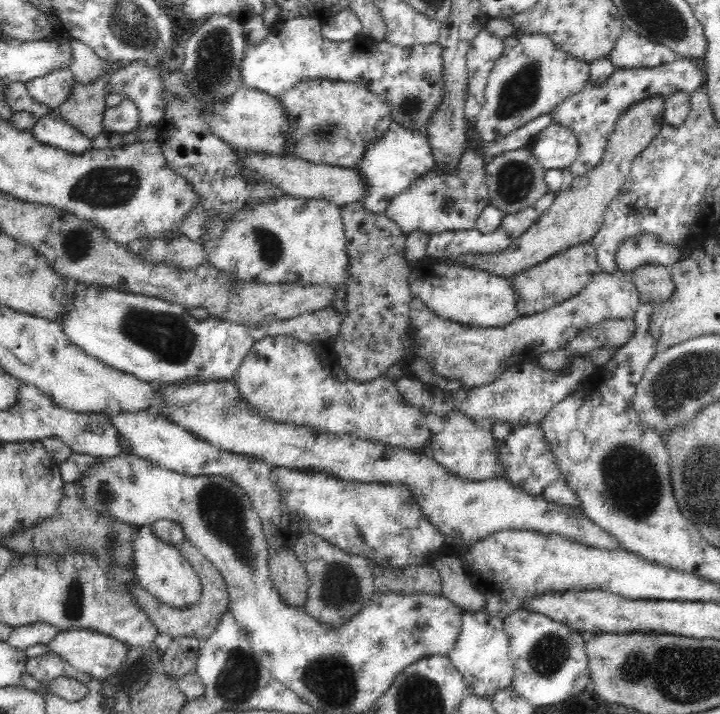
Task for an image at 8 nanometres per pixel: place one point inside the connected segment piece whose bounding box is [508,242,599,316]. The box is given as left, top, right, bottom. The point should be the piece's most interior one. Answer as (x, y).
(540, 287)

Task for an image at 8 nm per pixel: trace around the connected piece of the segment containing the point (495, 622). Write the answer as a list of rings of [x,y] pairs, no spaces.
[[[464,611],[460,634],[449,652],[450,661],[462,675],[469,694],[491,698],[498,690],[510,687],[514,663],[509,656],[509,638],[504,632],[503,620],[486,611]]]

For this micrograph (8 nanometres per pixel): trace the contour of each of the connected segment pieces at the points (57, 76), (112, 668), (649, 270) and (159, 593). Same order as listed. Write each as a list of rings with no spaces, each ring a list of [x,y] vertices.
[[[70,67],[52,70],[44,76],[33,78],[25,83],[30,96],[40,106],[48,106],[51,110],[58,110],[62,103],[68,100],[67,94],[75,81]]]
[[[92,629],[60,631],[53,639],[47,645],[51,653],[70,663],[77,671],[101,681],[112,677],[127,658],[128,647],[124,643]]]
[[[645,264],[631,271],[631,281],[639,294],[640,305],[644,302],[666,302],[674,292],[669,267]]]
[[[151,525],[141,526],[132,541],[133,566],[137,581],[160,603],[172,609],[192,608],[202,598],[202,586],[198,575],[179,548],[160,540]]]

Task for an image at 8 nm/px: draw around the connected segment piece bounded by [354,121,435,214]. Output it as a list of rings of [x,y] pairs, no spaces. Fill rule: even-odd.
[[[391,121],[390,130],[380,140],[368,144],[362,160],[354,169],[365,184],[365,197],[360,203],[366,210],[382,214],[394,196],[434,169],[435,161],[427,136]]]

